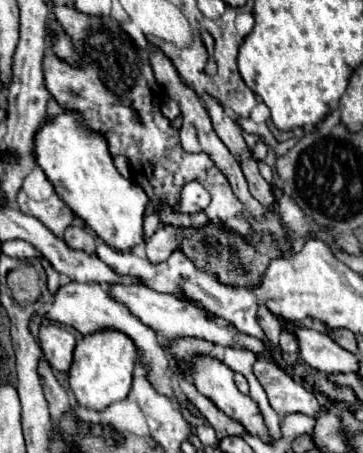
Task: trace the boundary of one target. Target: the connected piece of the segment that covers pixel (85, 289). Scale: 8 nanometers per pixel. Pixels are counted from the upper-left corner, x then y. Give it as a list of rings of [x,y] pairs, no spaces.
[[[69,282],[67,286],[61,286],[53,294],[53,304],[51,304],[51,308],[47,310],[45,316],[51,322],[59,322],[59,324],[65,324],[65,326],[75,328],[81,334],[91,334],[91,332],[101,330],[101,328],[115,328],[115,330],[125,332],[127,336],[133,338],[135,346],[139,350],[143,350],[145,356],[149,358],[149,362],[151,362],[149,364],[149,380],[153,382],[153,386],[161,394],[173,396],[173,388],[171,388],[171,382],[169,382],[169,376],[167,376],[169,362],[167,362],[165,350],[157,344],[157,334],[151,328],[147,328],[145,324],[141,324],[141,320],[135,318],[123,304],[111,300],[107,296],[107,292],[99,284],[77,284],[77,282]]]

